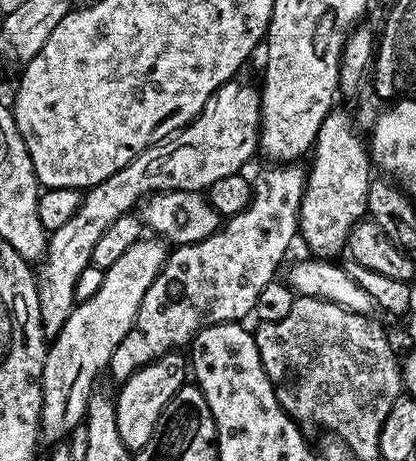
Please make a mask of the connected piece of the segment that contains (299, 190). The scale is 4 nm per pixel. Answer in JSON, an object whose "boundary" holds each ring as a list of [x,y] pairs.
{"boundary":[[[295,163],[267,165],[264,171],[253,175],[251,199],[243,210],[230,216],[218,231],[205,237],[205,241],[176,246],[168,254],[153,285],[149,285],[129,333],[125,333],[121,345],[117,345],[117,349],[111,354],[109,375],[116,381],[125,380],[155,359],[170,355],[176,349],[186,348],[203,327],[214,323],[237,323],[246,320],[246,315],[250,316],[255,310],[257,297],[261,297],[261,289],[265,289],[265,285],[272,283],[278,276],[275,274],[278,273],[291,242],[294,239],[296,242],[299,235],[301,197],[306,184],[307,177],[302,166],[299,168]]]}

